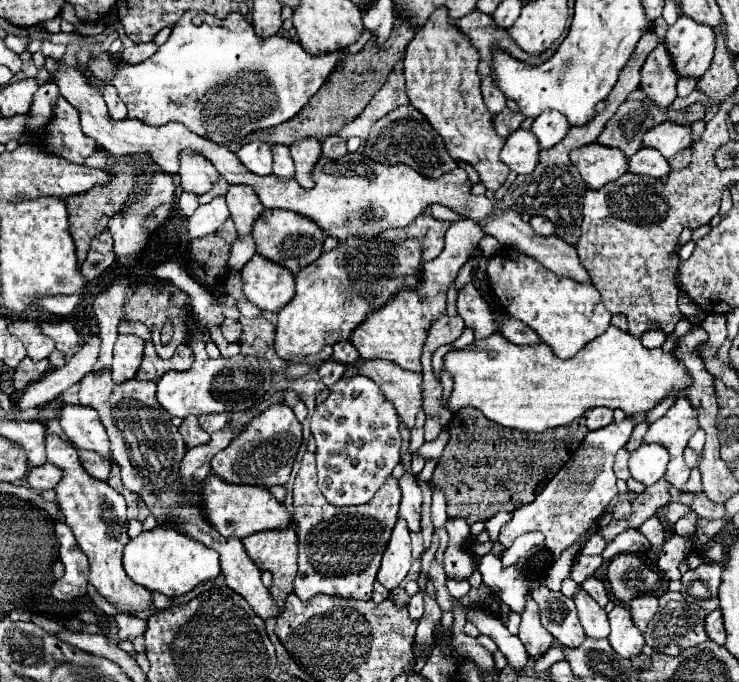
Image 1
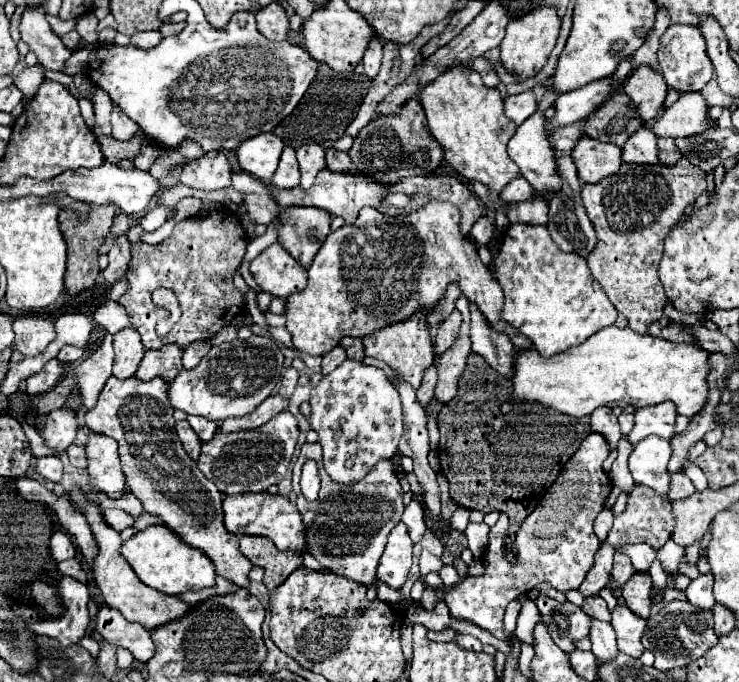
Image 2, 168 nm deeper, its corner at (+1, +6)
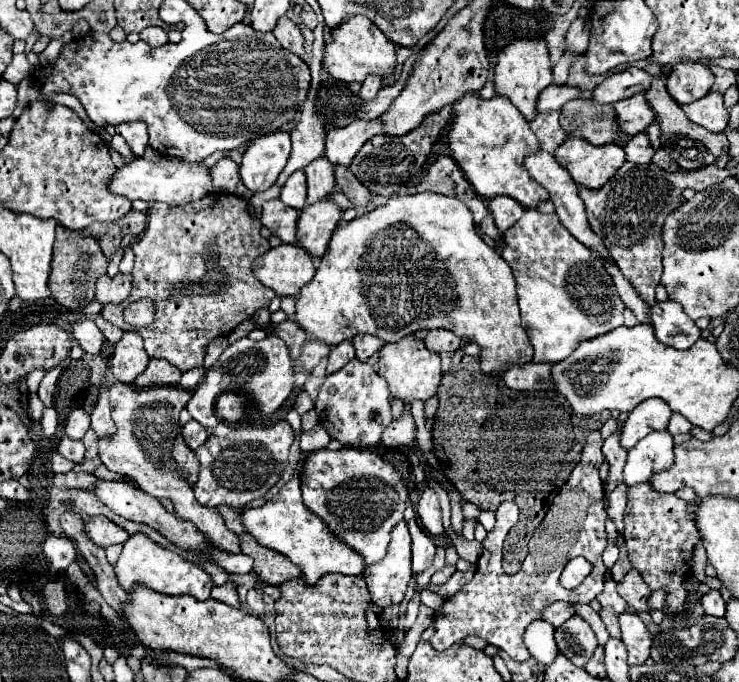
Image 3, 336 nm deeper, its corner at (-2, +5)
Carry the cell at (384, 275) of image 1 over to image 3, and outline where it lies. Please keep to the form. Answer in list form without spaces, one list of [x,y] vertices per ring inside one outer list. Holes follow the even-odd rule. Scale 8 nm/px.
[[[429,191],[409,195],[409,197],[391,197],[385,207],[377,207],[371,213],[365,213],[365,215],[345,223],[345,225],[339,225],[333,231],[327,253],[323,255],[315,277],[311,279],[311,283],[307,283],[307,287],[303,287],[303,291],[297,299],[295,321],[315,341],[321,341],[321,343],[331,345],[331,347],[335,347],[337,343],[349,341],[359,333],[369,333],[369,335],[375,335],[375,337],[383,339],[385,343],[393,343],[393,341],[397,341],[397,339],[401,339],[409,333],[415,333],[419,329],[449,329],[449,331],[455,331],[461,337],[469,337],[469,339],[473,339],[475,343],[481,345],[481,369],[485,373],[495,373],[495,371],[503,373],[505,365],[509,365],[509,367],[511,365],[521,365],[521,363],[529,363],[533,359],[533,347],[531,347],[529,337],[527,337],[525,329],[521,327],[521,319],[519,319],[515,279],[511,275],[511,269],[507,267],[507,263],[501,259],[499,253],[495,253],[491,247],[487,247],[483,243],[483,239],[479,237],[479,233],[475,229],[471,211],[459,199],[445,197],[445,195],[439,195],[439,193],[429,193]]]

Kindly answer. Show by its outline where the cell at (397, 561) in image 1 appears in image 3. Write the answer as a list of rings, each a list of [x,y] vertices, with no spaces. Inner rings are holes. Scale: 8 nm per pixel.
[[[399,521],[399,525],[391,531],[391,543],[387,555],[365,569],[363,573],[371,601],[381,609],[397,605],[407,591],[407,585],[413,577],[411,571],[411,537],[407,531],[407,523]]]

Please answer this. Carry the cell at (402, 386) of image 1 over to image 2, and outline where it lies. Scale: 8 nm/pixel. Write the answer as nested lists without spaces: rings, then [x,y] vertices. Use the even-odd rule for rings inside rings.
[[[398,380],[398,392],[402,398],[404,412],[404,434],[398,444],[398,452],[414,460],[414,474],[422,486],[424,506],[432,516],[440,514],[440,490],[436,482],[436,472],[428,464],[428,430],[426,430],[426,412],[416,400],[416,392],[408,382]]]

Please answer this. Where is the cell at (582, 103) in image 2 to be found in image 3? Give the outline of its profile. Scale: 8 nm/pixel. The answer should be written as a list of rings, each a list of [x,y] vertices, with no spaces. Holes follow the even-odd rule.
[[[627,67],[621,73],[609,75],[603,83],[599,83],[593,89],[593,103],[607,105],[607,103],[617,103],[619,99],[631,97],[639,91],[647,91],[647,85],[651,85],[651,77],[639,69],[639,67]]]

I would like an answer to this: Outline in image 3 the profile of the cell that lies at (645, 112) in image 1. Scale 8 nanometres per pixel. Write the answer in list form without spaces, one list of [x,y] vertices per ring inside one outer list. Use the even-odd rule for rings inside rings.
[[[573,99],[563,105],[561,127],[569,135],[583,137],[593,145],[627,141],[627,135],[619,131],[619,121],[613,105],[591,107],[591,101],[585,99]]]

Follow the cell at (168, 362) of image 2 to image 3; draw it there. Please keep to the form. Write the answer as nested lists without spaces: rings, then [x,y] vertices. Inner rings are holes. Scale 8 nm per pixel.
[[[151,359],[147,369],[133,381],[135,387],[153,387],[153,385],[177,385],[181,371],[167,363],[165,359]]]

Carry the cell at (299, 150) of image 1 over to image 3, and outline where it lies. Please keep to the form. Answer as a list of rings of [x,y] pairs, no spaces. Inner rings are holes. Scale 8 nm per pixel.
[[[325,157],[311,161],[305,167],[305,175],[307,175],[307,201],[309,203],[317,203],[321,197],[325,197],[327,193],[335,189],[333,165]]]

